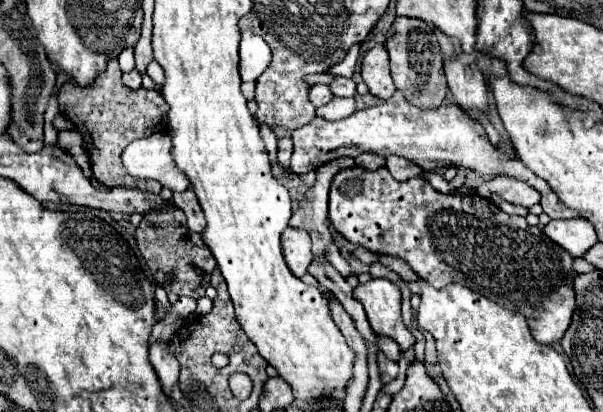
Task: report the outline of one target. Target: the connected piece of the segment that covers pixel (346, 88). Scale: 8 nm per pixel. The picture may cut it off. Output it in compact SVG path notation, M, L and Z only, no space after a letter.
M337 77L329 87L333 87L333 95L337 97L355 97L355 83L351 77Z

